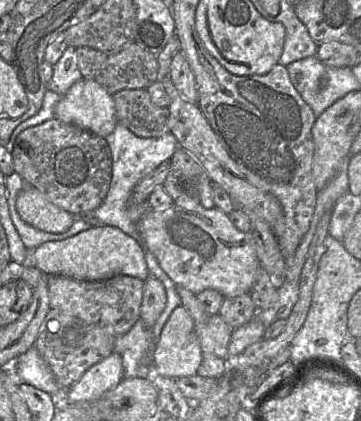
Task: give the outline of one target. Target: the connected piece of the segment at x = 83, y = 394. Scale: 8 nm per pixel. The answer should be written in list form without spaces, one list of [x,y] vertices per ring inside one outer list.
[[[114,351],[89,368],[83,376],[64,392],[68,403],[92,402],[114,388],[123,379],[122,358]]]

